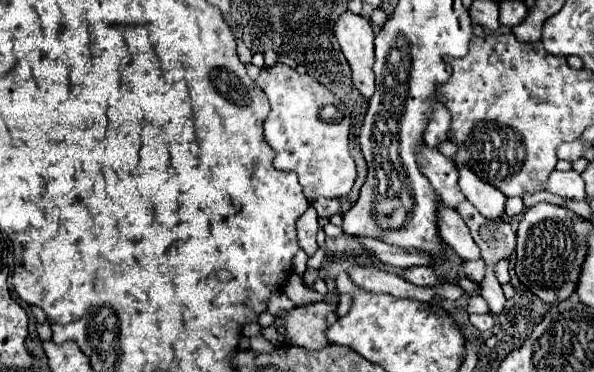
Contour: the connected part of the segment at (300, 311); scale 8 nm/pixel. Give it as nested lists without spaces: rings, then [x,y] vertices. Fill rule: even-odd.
[[[330,294],[330,304],[314,302],[290,310],[290,314],[284,318],[286,342],[290,346],[300,346],[308,350],[326,348],[330,344],[326,338],[326,328],[338,320],[336,306],[338,300]]]

